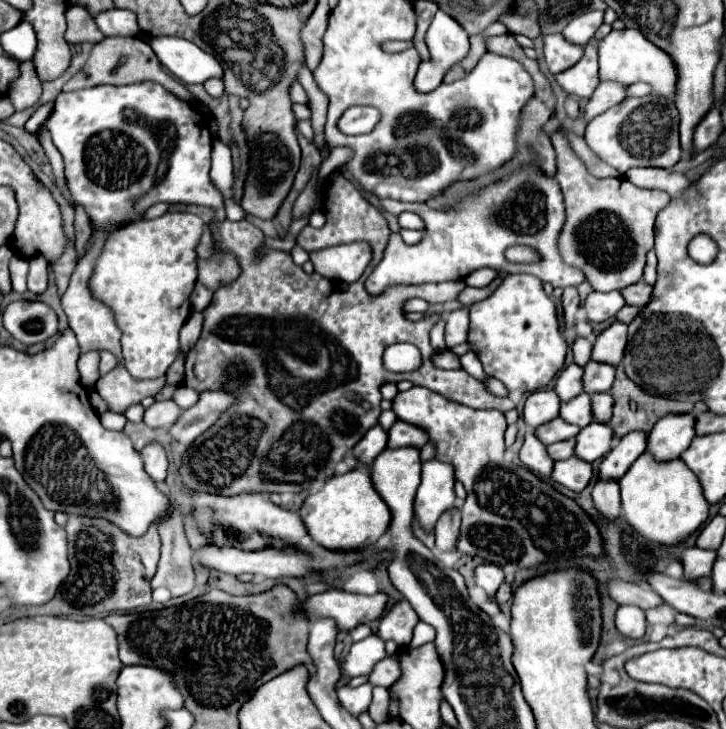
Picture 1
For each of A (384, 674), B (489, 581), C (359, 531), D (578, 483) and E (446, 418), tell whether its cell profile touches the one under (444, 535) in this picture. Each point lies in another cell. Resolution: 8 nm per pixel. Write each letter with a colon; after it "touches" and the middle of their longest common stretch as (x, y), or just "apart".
A: apart
B: apart
C: apart
D: apart
E: touches (459, 526)

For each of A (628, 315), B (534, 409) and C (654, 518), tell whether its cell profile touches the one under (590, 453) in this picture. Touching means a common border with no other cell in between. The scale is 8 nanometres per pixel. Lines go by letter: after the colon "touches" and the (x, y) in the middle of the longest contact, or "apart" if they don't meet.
A: apart
B: apart
C: apart

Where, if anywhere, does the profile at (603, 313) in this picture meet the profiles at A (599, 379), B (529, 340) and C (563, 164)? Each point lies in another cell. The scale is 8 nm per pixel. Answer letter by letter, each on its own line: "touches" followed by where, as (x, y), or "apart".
A: apart
B: apart
C: touches (607, 291)

